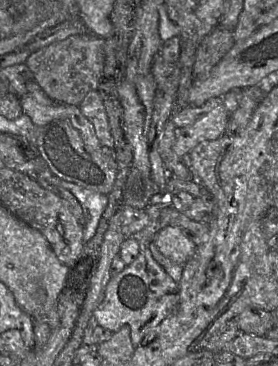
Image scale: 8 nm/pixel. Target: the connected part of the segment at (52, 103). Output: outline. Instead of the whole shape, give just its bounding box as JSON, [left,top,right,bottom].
[20,90,68,127]

